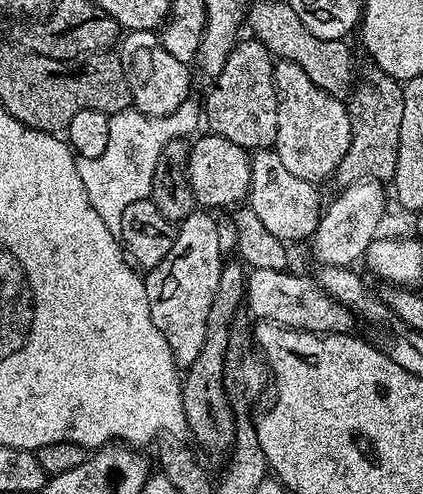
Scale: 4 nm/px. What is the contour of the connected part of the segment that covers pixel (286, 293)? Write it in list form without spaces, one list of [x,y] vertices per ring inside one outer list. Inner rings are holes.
[[[267,265],[252,270],[246,275],[246,303],[257,315],[257,320],[280,323],[283,327],[293,327],[299,331],[315,331],[318,335],[347,335],[353,330],[353,312],[323,291],[313,276],[311,279],[308,275],[291,275],[291,270],[275,271]]]

